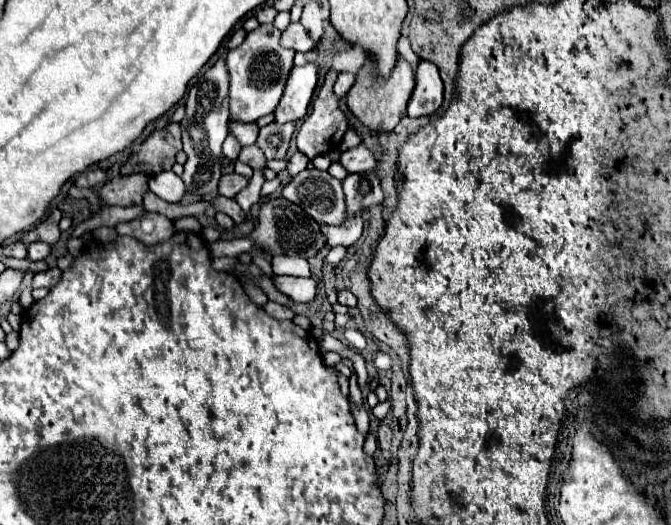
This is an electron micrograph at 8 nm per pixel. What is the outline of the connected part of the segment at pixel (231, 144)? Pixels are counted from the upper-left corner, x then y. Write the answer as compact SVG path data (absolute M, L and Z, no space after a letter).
M229 134L227 140L225 140L225 144L223 144L223 154L225 154L225 158L229 158L229 160L237 160L239 150L241 150L239 140L237 140L233 134Z

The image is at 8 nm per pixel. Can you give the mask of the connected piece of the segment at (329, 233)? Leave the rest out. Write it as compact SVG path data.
M361 212L357 214L351 214L343 224L323 224L321 226L323 234L327 236L327 244L329 246L351 246L355 244L359 238L361 238L361 232L363 232L363 218L361 218Z

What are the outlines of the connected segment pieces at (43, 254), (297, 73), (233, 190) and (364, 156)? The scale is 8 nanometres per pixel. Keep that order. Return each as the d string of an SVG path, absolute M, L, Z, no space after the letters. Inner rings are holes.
M33 242L27 248L29 248L29 260L45 260L51 254L51 246L43 242Z
M307 62L303 66L293 66L283 98L275 110L275 122L295 122L305 118L313 90L317 86L317 64Z
M225 174L219 182L219 194L221 196L227 196L227 198L233 198L237 196L245 186L249 184L249 178L247 176L241 176L241 174Z
M359 144L357 148L351 148L351 150L345 150L341 152L341 158L339 162L349 170L349 172L371 172L377 168L377 158L375 154L365 146L365 144Z

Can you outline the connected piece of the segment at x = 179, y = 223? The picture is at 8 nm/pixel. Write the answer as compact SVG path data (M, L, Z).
M185 216L185 218L175 220L175 228L177 230L185 230L185 232L201 232L201 224L193 216Z

